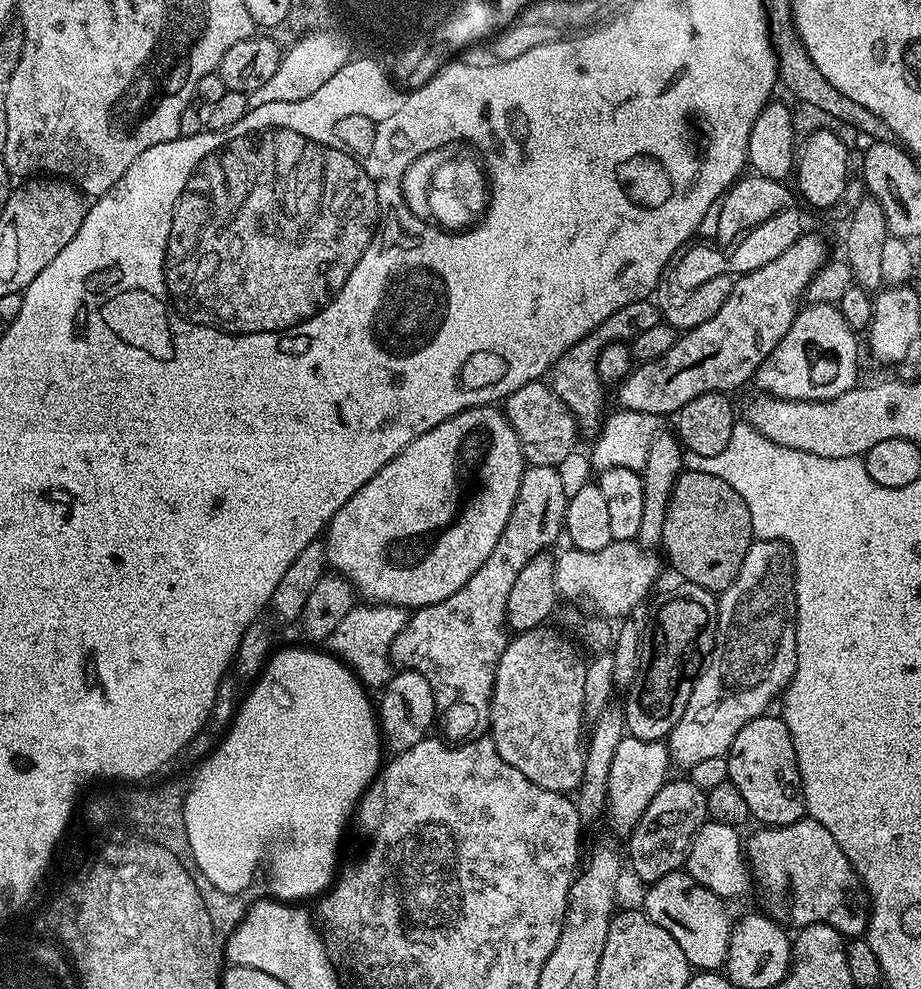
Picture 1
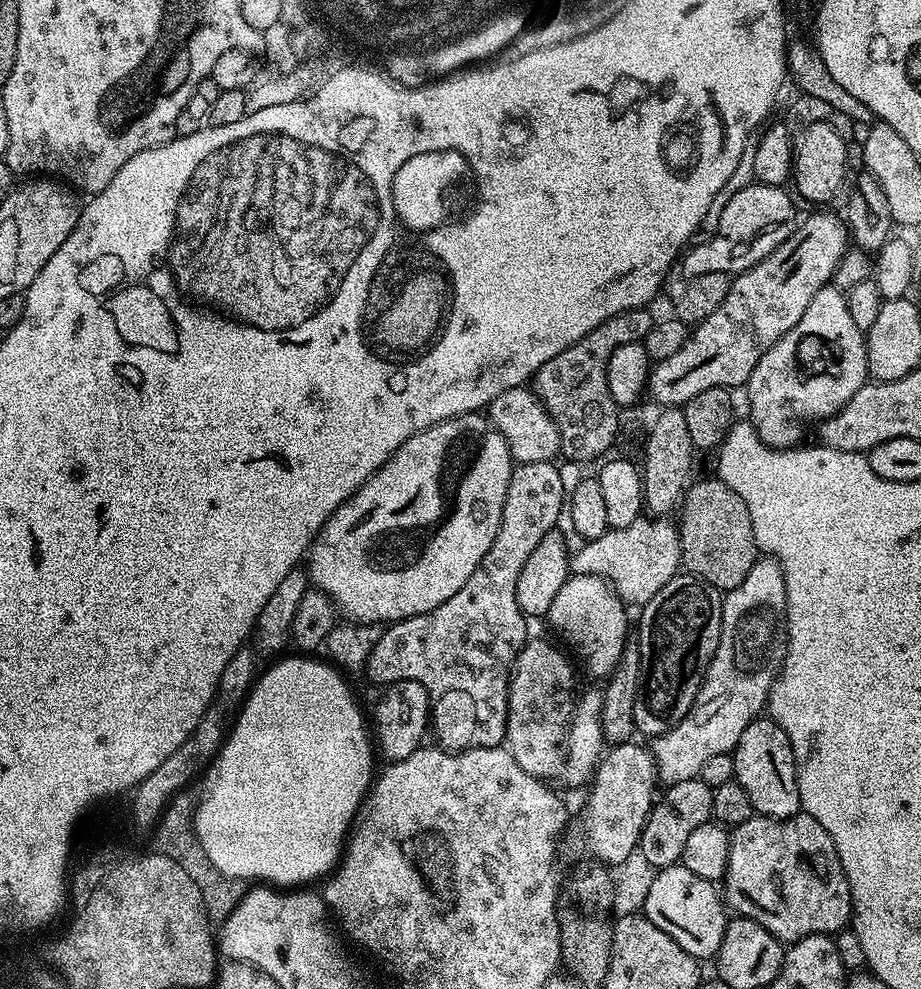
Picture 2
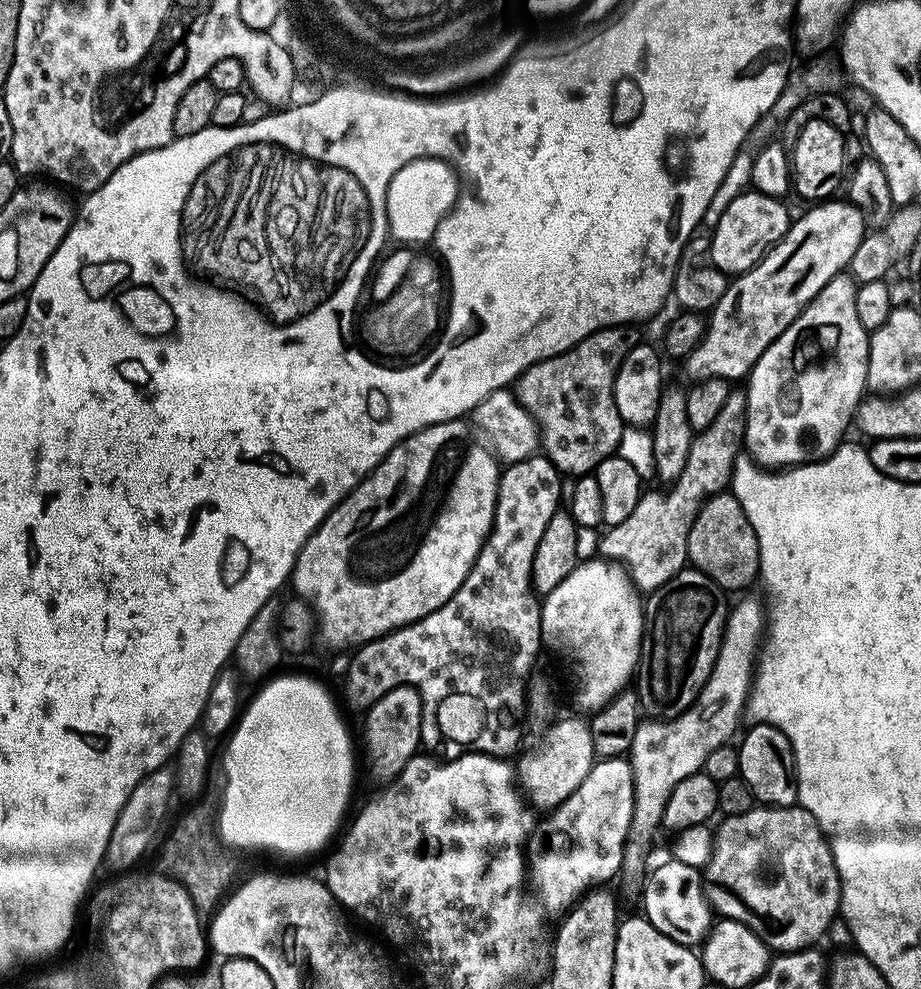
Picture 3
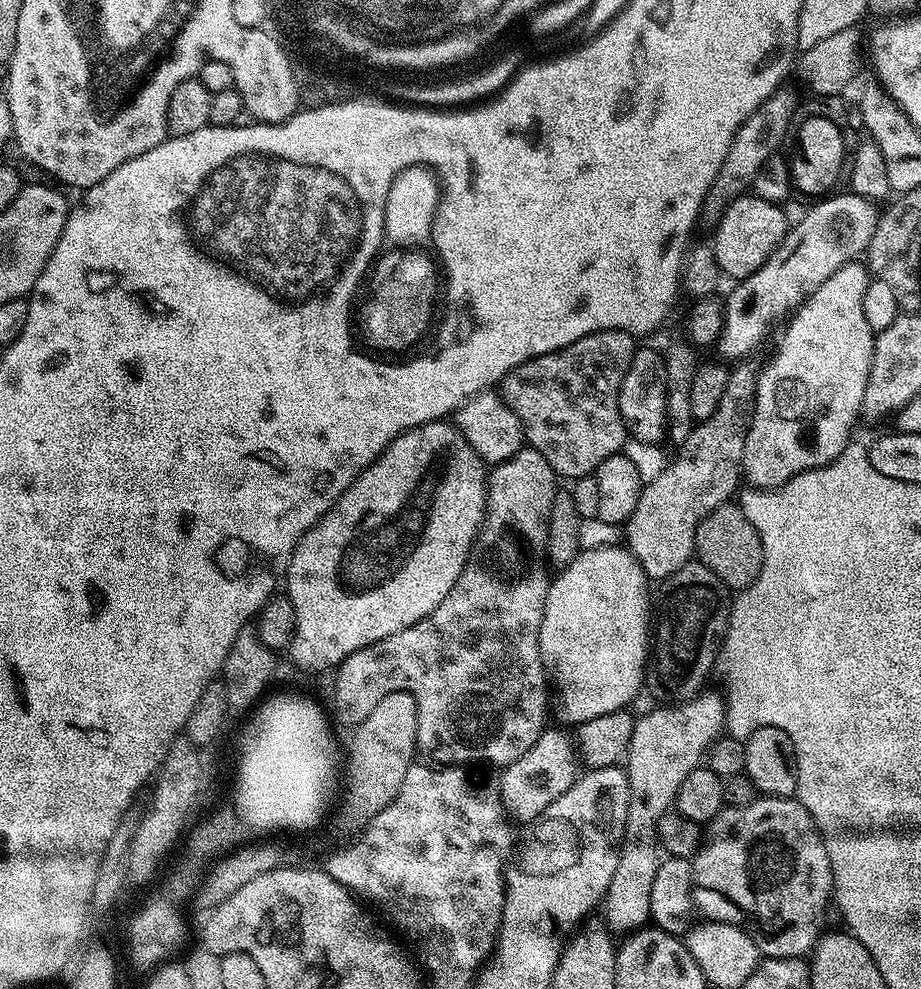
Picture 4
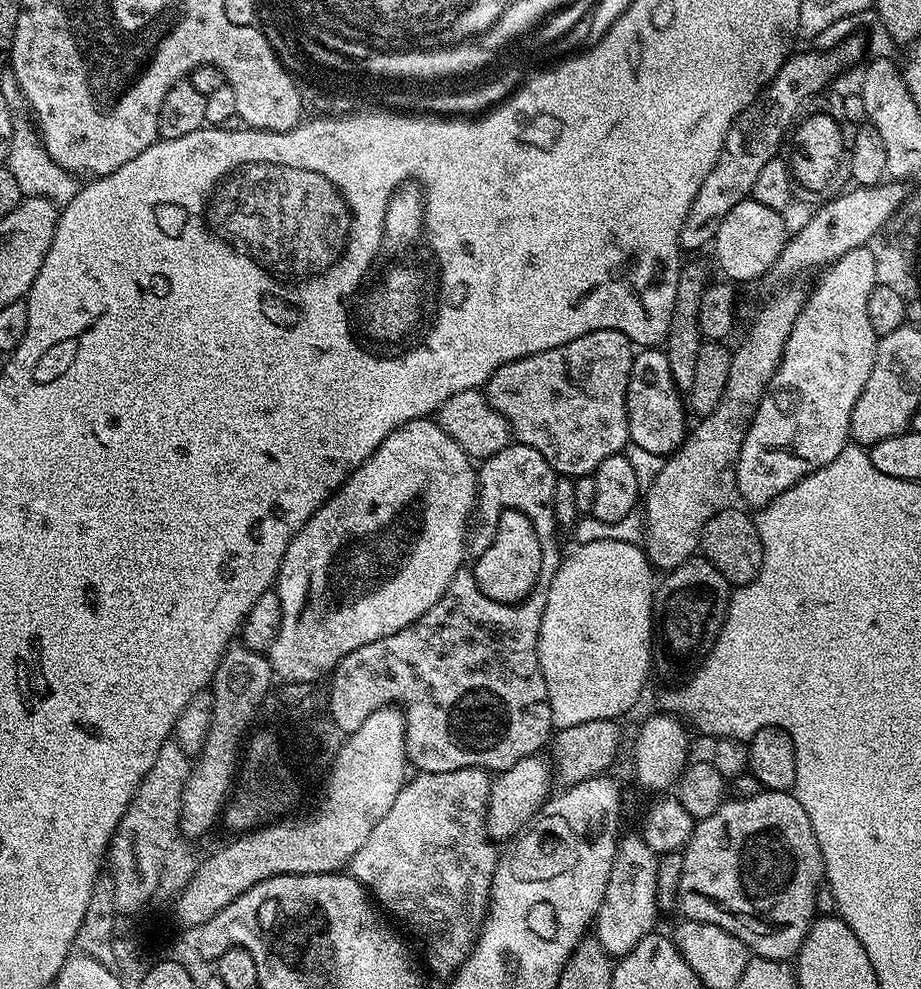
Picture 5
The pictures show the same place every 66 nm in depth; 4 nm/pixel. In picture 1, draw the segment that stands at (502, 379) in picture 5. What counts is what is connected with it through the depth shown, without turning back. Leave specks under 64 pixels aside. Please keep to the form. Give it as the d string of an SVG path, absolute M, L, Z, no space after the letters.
M651 299L630 302L630 306L622 306L622 310L614 310L606 322L602 322L596 327L593 335L582 338L562 358L558 358L550 369L550 387L558 398L572 411L572 417L576 419L577 429L581 433L590 432L596 434L601 429L601 423L605 419L606 409L604 410L605 385L600 383L598 378L598 354L607 344L617 342L630 342L638 334L652 329L662 323L660 309Z

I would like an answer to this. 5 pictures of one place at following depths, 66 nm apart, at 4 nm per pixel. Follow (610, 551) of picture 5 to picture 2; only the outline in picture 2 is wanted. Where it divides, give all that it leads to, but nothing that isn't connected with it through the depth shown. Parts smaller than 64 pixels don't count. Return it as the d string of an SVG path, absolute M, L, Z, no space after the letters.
M569 575L568 581L558 590L554 603L550 605L546 620L568 644L576 647L576 652L586 666L587 672L603 679L611 675L620 663L624 644L630 639L628 632L628 612L623 600L608 581L600 576Z

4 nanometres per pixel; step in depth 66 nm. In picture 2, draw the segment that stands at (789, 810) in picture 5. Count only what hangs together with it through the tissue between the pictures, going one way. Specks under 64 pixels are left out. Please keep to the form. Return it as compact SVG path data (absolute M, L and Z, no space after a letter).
M754 814L746 822L735 825L728 838L722 896L736 916L758 922L781 942L801 940L810 934L843 932L852 918L852 891L842 870L838 850L830 834L826 834L817 820L807 814L797 814L785 820Z

